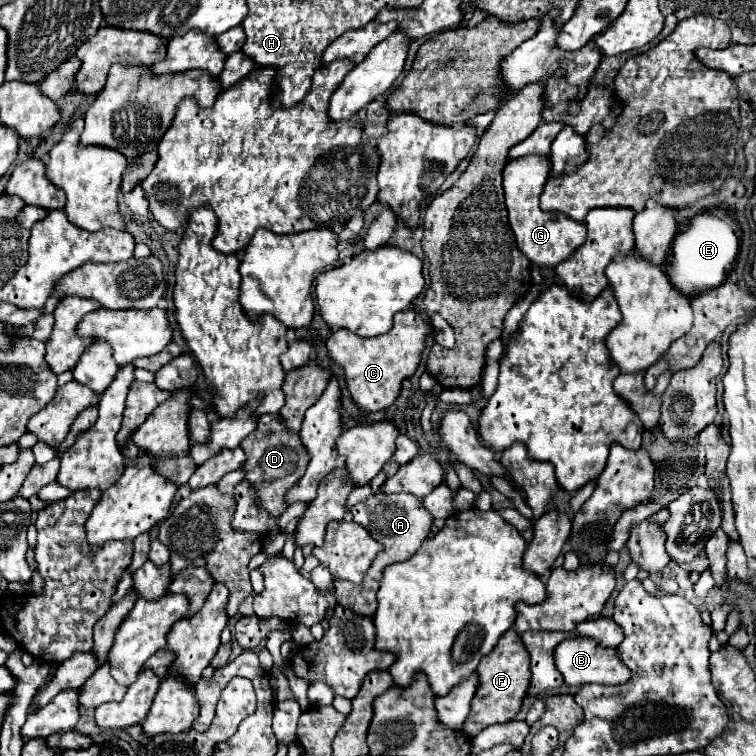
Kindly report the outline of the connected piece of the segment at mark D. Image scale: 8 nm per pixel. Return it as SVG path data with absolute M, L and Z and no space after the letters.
M260 414L256 430L242 440L240 448L246 454L246 462L242 466L242 470L246 472L244 480L258 494L258 506L268 510L270 516L278 518L284 512L284 492L296 480L300 480L308 466L308 454L300 444L300 436L284 432L284 424L280 424L280 414Z

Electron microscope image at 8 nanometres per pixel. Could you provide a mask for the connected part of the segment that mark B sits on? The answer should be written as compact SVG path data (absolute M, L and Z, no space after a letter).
M582 636L562 640L554 650L554 662L556 662L556 668L560 670L566 686L570 686L570 688L580 688L590 682L620 686L620 684L626 684L630 678L628 668L618 660L614 648L602 648L594 640L588 640Z

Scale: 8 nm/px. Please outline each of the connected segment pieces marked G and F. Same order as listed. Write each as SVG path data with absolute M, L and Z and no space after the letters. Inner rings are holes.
M522 156L512 158L504 166L504 196L508 220L516 236L518 250L534 264L554 268L560 262L568 260L580 244L586 240L584 224L576 224L576 220L568 220L568 216L558 216L558 212L542 212L538 206L540 192L544 190L548 178L548 156Z
M514 628L504 632L496 648L488 656L484 656L484 660L480 660L476 674L478 674L478 690L472 698L472 710L462 726L462 732L468 738L474 738L480 730L484 730L490 724L510 722L520 712L522 700L528 692L530 672L528 672L528 652L524 652L524 644Z

